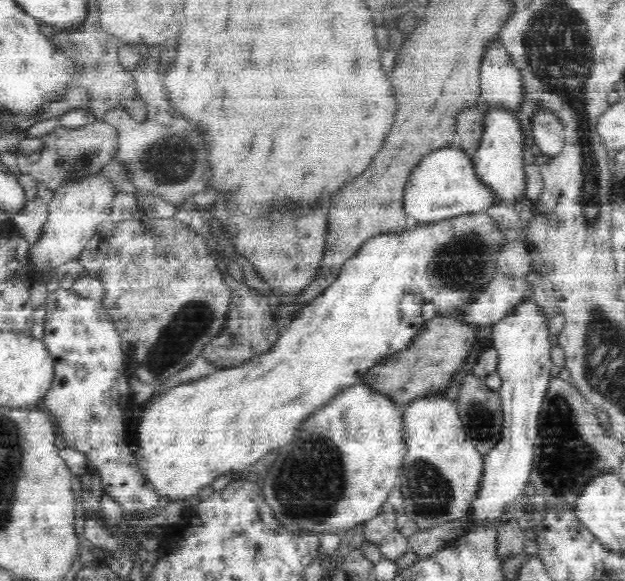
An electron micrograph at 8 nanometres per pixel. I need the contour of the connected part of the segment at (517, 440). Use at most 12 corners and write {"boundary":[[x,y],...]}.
{"boundary":[[528,300],[492,325],[501,441],[471,513],[489,523],[528,483],[552,379],[547,319]]}

